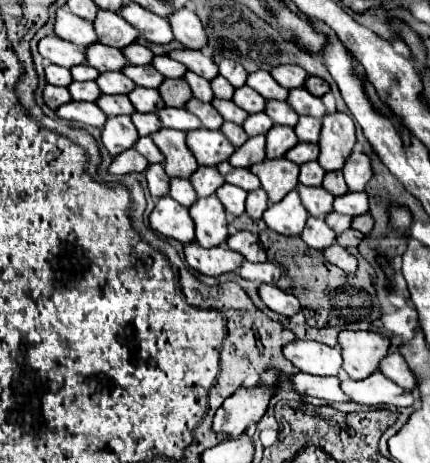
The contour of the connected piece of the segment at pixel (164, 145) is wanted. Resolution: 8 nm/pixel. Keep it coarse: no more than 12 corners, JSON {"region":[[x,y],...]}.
{"region":[[163,127],[151,139],[169,177],[189,177],[197,161],[183,131]]}

